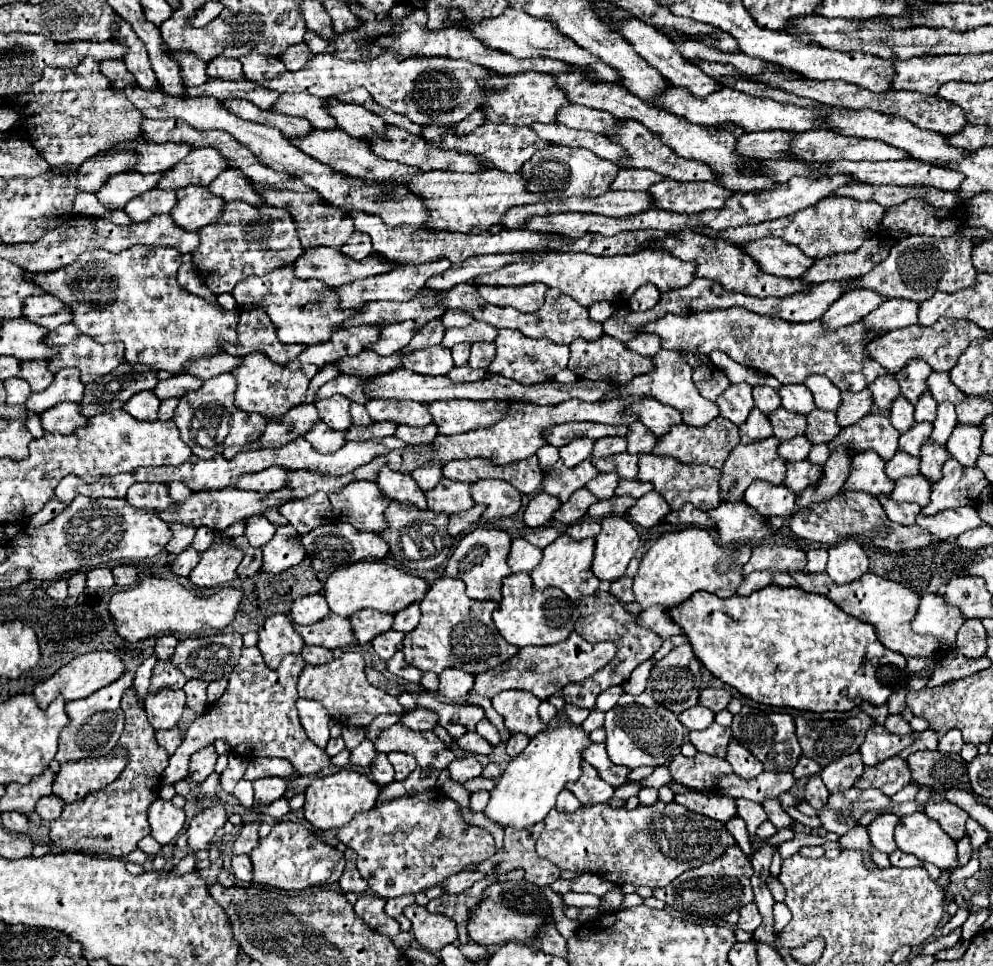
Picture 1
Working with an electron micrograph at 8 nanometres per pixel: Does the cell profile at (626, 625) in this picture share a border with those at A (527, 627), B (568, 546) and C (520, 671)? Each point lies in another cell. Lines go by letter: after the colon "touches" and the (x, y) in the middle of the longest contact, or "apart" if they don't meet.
A: touches (579, 615)
B: touches (589, 595)
C: touches (599, 668)

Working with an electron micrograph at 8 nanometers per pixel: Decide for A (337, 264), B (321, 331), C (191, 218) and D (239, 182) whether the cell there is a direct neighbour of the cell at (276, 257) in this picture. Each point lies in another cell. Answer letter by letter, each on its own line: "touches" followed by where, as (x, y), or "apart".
A: touches (297, 258)
B: touches (260, 275)
C: touches (214, 221)
D: touches (245, 201)

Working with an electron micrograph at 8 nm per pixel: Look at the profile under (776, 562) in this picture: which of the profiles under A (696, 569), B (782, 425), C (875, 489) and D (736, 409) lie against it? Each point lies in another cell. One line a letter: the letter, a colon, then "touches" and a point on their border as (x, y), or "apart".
A: touches (747, 560)
B: apart
C: apart
D: apart

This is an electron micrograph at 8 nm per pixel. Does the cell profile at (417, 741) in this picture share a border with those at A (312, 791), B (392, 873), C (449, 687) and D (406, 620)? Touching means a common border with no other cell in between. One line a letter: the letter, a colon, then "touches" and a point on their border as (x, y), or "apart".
A: touches (378, 795)
B: touches (405, 794)
C: apart
D: apart

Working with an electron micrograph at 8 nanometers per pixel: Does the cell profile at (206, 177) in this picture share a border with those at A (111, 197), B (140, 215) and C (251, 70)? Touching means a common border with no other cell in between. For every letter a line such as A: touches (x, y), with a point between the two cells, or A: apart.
A: touches (157, 181)
B: touches (164, 189)
C: apart

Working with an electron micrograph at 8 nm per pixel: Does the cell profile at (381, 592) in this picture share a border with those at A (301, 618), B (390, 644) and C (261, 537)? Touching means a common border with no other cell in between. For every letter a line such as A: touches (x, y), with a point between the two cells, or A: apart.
A: touches (326, 602)
B: apart
C: apart

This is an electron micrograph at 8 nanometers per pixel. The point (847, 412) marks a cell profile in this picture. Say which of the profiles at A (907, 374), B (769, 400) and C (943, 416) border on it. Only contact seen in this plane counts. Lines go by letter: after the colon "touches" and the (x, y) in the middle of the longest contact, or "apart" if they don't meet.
A: apart
B: apart
C: apart

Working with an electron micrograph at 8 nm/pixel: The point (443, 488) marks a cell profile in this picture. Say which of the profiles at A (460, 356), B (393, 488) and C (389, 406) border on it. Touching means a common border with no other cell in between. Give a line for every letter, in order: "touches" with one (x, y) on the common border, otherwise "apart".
A: apart
B: touches (425, 500)
C: apart

